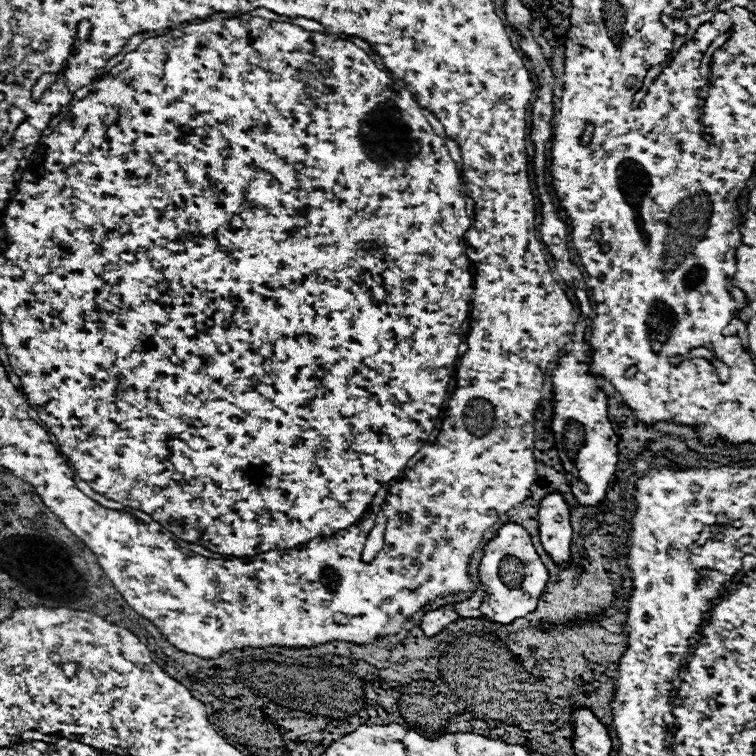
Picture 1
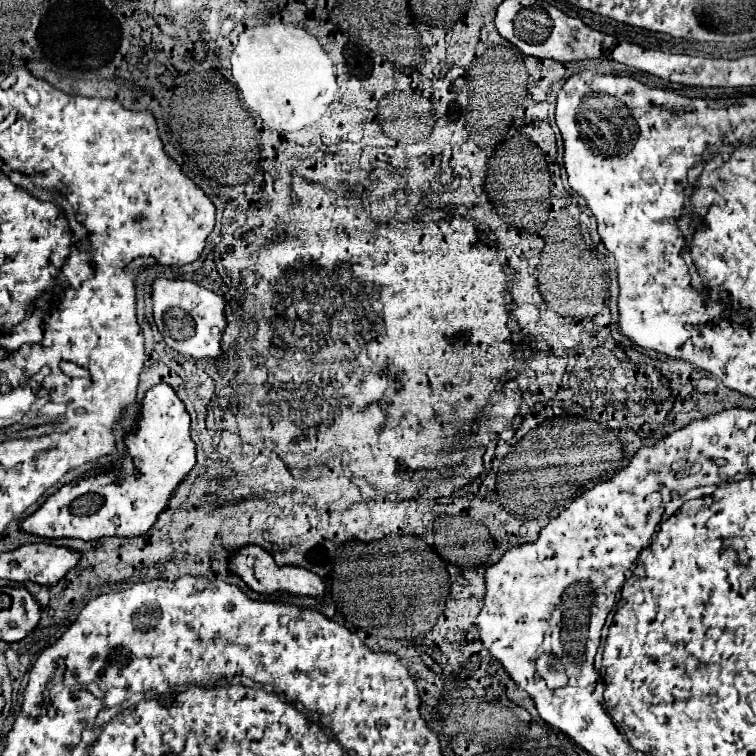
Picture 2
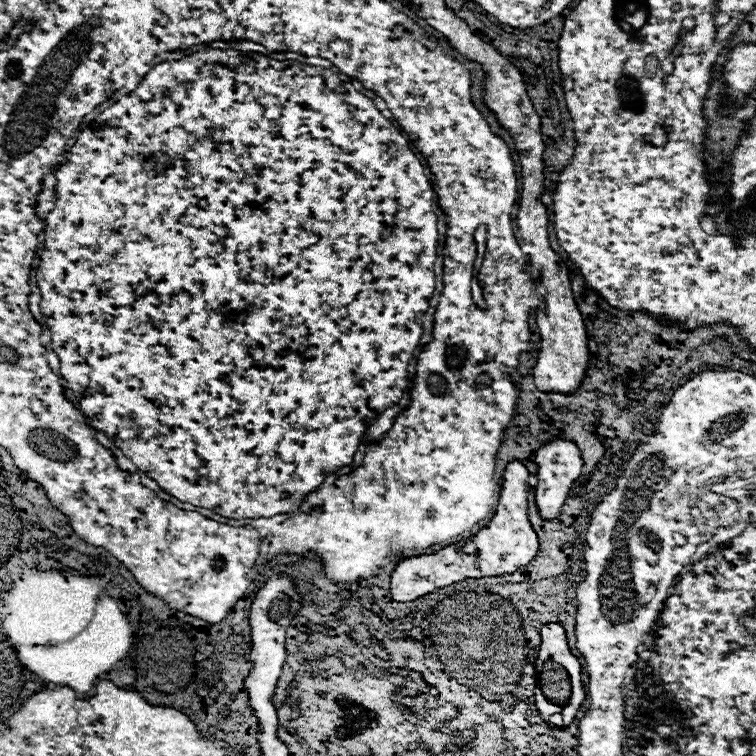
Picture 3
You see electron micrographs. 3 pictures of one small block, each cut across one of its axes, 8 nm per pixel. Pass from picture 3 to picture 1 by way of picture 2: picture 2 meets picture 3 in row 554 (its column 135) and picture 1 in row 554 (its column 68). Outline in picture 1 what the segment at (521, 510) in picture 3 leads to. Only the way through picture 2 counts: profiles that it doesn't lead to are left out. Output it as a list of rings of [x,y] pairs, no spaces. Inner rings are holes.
[[[510,522],[510,524],[504,524],[496,532],[496,536],[484,546],[478,580],[480,580],[478,588],[472,592],[468,600],[446,604],[434,612],[426,612],[420,622],[420,628],[424,630],[424,634],[428,636],[438,634],[444,626],[448,626],[450,622],[456,622],[456,618],[480,618],[482,614],[492,622],[510,624],[512,620],[526,616],[538,606],[538,598],[548,582],[548,570],[534,550],[532,536],[520,524]]]

